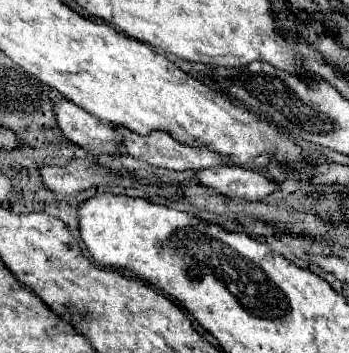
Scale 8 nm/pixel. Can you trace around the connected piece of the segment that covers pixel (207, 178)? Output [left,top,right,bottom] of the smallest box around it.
[197,165,279,201]

